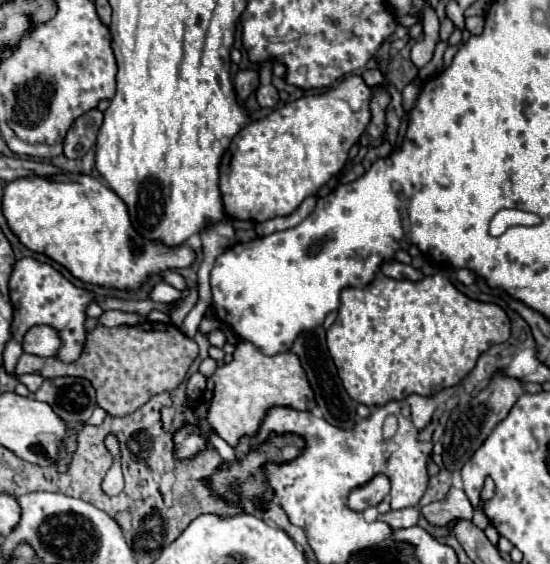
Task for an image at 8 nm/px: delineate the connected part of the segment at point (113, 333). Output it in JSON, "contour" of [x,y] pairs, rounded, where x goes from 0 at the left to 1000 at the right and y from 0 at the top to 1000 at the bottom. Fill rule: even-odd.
{"contour":[[[258,571],[247,578],[175,578],[156,589],[153,621],[142,638],[113,642],[102,631],[76,635],[62,628],[40,628],[29,649],[29,663],[73,663],[76,670],[145,667],[167,677],[175,691],[178,720],[200,738],[233,738],[262,720],[276,702],[316,691],[338,674],[342,649],[360,635],[360,610],[335,596],[313,571]]]}

